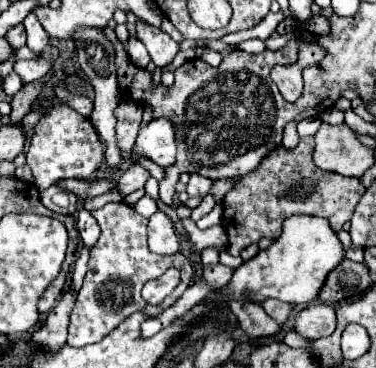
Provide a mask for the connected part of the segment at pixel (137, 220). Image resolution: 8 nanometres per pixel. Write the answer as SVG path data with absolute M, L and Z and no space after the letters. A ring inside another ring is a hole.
M123 201L107 203L101 209L93 209L91 215L97 219L97 223L101 227L101 237L97 239L97 243L91 249L89 269L87 269L83 287L77 295L75 311L71 315L69 337L67 337L67 343L71 347L99 343L123 319L127 319L135 311L143 311L145 315L157 315L157 311L161 313L165 307L171 307L183 295L183 291L191 285L191 277L193 277L193 267L185 255L177 253L173 257L163 257L163 255L155 255L149 251L149 247L147 247L147 221L149 219L141 217L131 205L127 205ZM171 267L181 271L179 287L173 291L173 295L169 295L165 299L165 303L161 303L157 307L149 305L141 297L143 285L151 279L157 279Z

